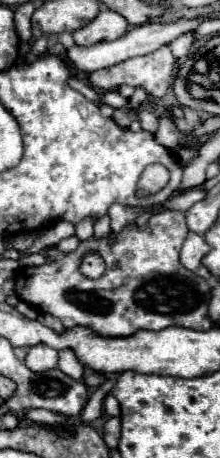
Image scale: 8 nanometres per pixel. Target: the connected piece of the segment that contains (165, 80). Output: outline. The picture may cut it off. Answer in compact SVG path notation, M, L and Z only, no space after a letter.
M162 45L162 49L156 49L154 53L148 53L144 57L132 57L118 65L112 65L110 69L98 69L94 73L88 73L86 81L92 89L98 89L98 91L114 91L114 89L120 89L120 85L132 85L132 87L144 89L154 99L162 99L172 87L172 81L176 75L176 63L178 59L172 55L170 45Z

